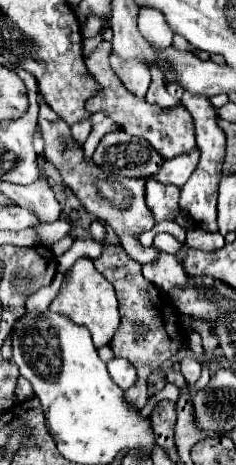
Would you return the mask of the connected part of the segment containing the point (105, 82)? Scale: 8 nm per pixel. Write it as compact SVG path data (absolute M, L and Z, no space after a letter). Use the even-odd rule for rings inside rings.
M103 40L98 45L98 49L86 59L86 67L98 85L98 91L86 101L86 109L90 113L96 113L96 111L106 113L126 133L146 139L164 159L172 159L176 155L182 155L182 153L194 149L196 147L194 121L192 121L190 113L186 113L186 107L180 105L180 107L164 109L164 107L148 103L146 99L138 99L134 93L130 93L122 85L120 79L116 79L116 73L110 69L110 50L111 43Z

